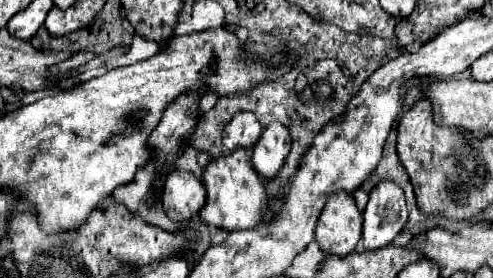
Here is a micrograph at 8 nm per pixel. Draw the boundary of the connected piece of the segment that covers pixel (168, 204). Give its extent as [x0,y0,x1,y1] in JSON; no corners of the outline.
[161,170,205,224]

